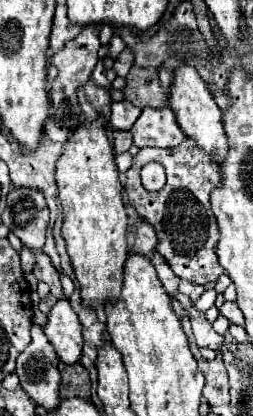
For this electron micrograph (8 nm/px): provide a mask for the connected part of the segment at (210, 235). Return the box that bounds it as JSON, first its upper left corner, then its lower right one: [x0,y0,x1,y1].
[127,138,225,286]

